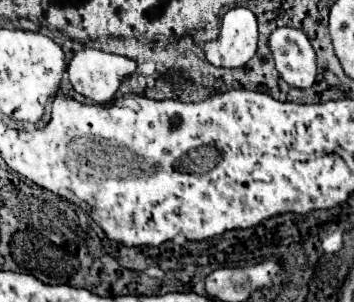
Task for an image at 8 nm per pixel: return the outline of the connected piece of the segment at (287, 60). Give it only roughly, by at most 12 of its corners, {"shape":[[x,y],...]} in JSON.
{"shape":[[302,29],[270,35],[276,69],[288,85],[314,83],[316,53]]}

